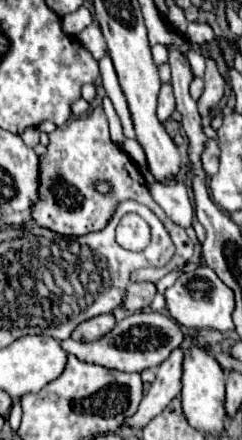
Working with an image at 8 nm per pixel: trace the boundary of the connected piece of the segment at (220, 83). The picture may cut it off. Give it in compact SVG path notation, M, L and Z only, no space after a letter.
M207 59L205 91L203 91L201 99L199 99L199 111L201 111L201 115L207 115L209 109L219 103L219 99L223 97L223 87L225 87L225 79L219 75L215 61Z

